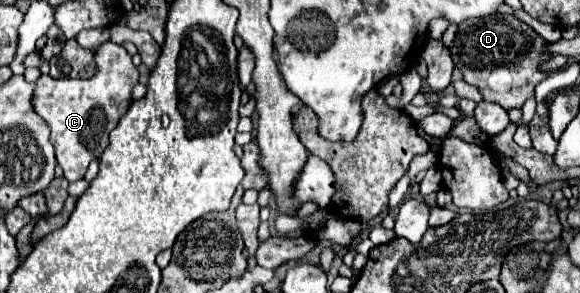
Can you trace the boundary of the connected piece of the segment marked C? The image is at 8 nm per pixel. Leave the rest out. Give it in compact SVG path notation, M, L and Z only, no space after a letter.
M105 42L95 50L97 72L89 80L55 80L41 74L33 90L33 110L51 128L51 144L57 164L63 168L67 182L81 180L91 160L97 160L109 144L109 130L117 126L131 106L131 90L139 82L139 70L131 62L129 52L115 42Z

